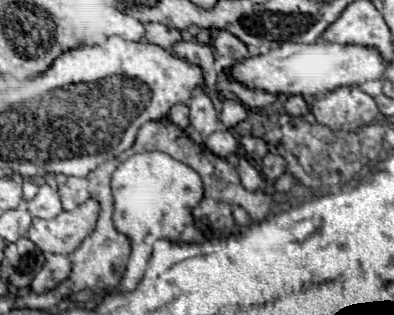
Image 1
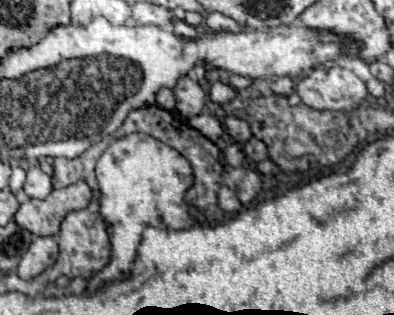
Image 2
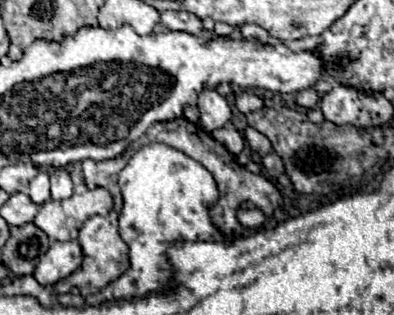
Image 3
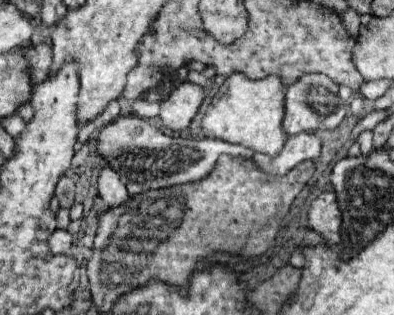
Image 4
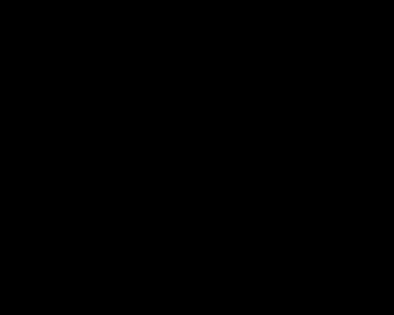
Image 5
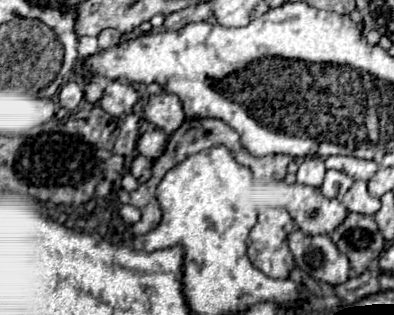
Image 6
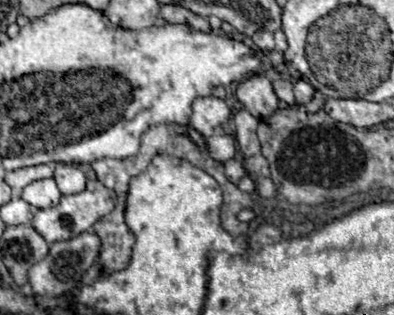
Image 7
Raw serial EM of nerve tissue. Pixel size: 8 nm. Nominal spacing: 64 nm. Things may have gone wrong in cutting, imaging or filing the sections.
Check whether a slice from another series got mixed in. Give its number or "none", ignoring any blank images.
4

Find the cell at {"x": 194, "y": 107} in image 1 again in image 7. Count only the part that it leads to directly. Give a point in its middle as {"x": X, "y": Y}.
{"x": 209, "y": 113}

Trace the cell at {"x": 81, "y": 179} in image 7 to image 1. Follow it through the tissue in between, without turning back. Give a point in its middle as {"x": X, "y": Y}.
{"x": 46, "y": 205}

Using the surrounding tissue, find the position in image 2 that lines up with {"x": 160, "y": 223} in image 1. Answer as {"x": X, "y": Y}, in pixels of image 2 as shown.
{"x": 147, "y": 204}

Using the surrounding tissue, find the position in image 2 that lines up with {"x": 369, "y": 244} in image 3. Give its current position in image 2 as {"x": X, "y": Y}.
{"x": 351, "y": 227}

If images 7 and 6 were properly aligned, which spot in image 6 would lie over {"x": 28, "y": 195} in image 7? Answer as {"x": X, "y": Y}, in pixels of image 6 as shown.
{"x": 349, "y": 188}

